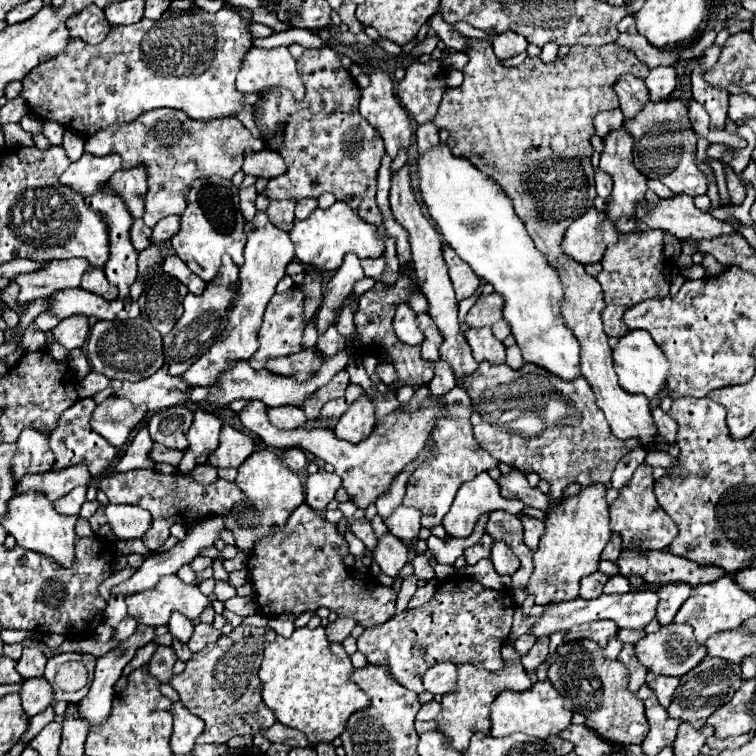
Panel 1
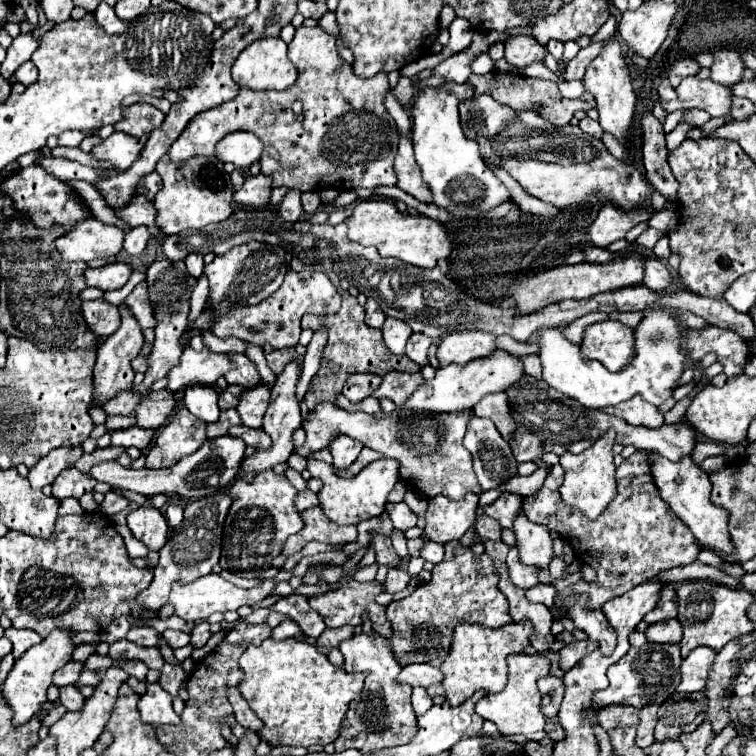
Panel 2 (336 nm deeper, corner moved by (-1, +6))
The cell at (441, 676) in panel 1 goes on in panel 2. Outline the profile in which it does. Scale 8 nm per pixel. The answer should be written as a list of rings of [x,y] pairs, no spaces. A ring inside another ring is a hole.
[[[409,664],[399,672],[397,680],[403,684],[409,684],[413,688],[417,688],[417,686],[429,688],[429,686],[435,686],[443,680],[443,672],[439,668],[429,666],[429,664]]]

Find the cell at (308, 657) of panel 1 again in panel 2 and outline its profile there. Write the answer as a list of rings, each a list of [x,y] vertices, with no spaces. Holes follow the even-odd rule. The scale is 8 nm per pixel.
[[[267,638],[259,646],[251,644],[243,652],[239,664],[245,672],[239,692],[249,702],[251,710],[263,720],[265,726],[259,736],[271,746],[309,748],[335,742],[349,702],[359,698],[363,688],[361,674],[333,666],[315,644],[295,638],[281,642]]]

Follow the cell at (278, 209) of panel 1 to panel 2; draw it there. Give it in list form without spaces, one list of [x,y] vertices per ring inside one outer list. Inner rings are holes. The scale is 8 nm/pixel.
[[[289,188],[281,206],[279,206],[279,214],[283,220],[287,222],[297,222],[301,220],[303,216],[303,206],[301,206],[301,200],[299,200],[299,190],[297,188]]]

